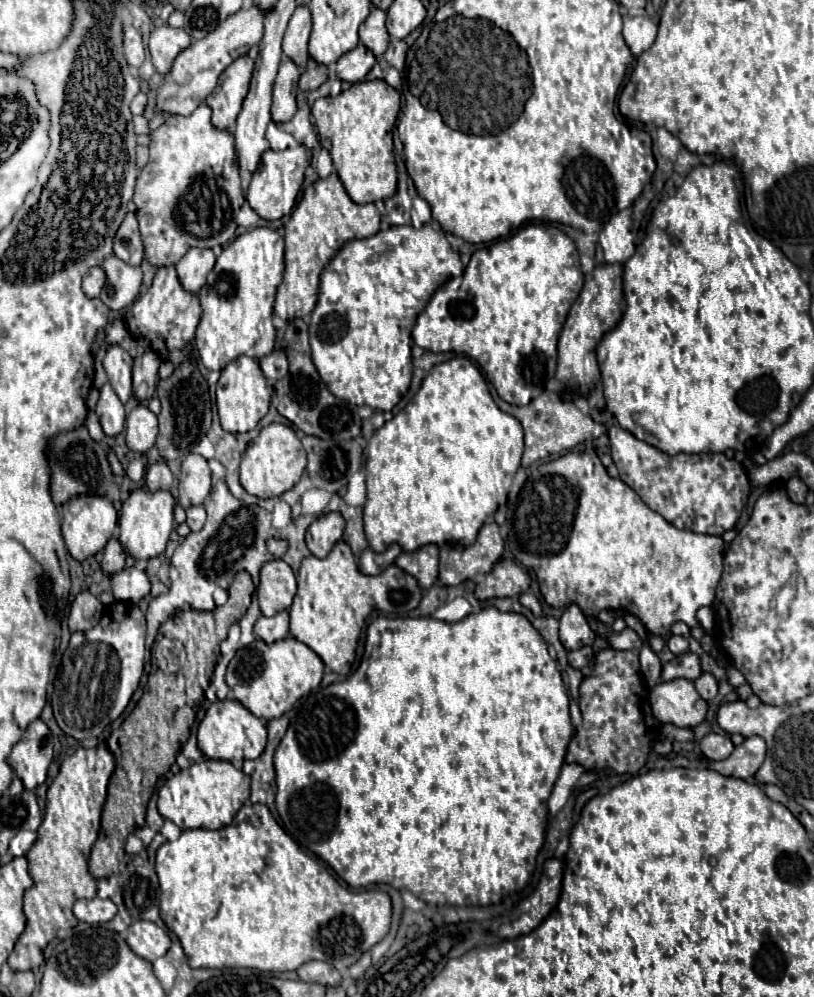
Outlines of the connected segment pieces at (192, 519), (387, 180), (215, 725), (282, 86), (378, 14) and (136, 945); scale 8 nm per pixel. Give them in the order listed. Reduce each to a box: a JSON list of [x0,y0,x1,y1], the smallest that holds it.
[[187,506,205,532],[311,80,400,204],[197,700,267,760],[271,56,301,122],[359,8,389,56],[125,920,171,962]]

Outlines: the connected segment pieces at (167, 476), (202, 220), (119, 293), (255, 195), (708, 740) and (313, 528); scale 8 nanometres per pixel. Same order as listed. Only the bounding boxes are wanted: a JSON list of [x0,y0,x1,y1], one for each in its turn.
[[145,460,173,490],[133,104,245,266],[101,256,141,310],[247,146,311,220],[699,732,733,760],[305,512,345,558]]

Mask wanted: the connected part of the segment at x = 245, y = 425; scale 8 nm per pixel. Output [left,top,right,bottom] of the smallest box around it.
[217,356,273,432]

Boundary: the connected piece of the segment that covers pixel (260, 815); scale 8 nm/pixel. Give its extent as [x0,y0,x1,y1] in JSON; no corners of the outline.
[156,804,391,972]

